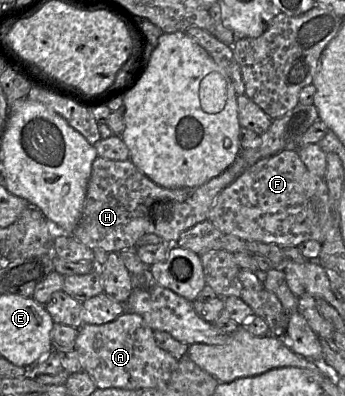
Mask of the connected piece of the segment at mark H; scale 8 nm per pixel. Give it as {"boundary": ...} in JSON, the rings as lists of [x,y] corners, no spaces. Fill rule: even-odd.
{"boundary":[[[239,153],[229,168],[203,185],[168,189],[150,180],[130,159],[117,161],[97,156],[92,163],[81,218],[72,236],[90,249],[99,248],[107,253],[134,248],[140,237],[151,233],[161,237],[163,242],[176,244],[184,231],[208,220],[218,194],[246,169],[246,162]]]}

